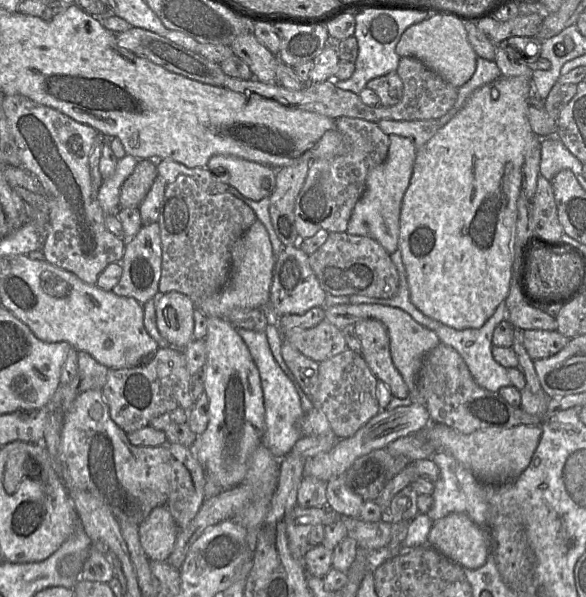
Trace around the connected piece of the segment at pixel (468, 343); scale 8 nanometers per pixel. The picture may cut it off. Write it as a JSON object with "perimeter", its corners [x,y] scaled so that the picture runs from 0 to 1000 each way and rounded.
{"perimeter":[[[679,415],[669,425],[666,425],[671,441],[674,442],[681,459],[681,481],[674,496],[660,501],[654,499],[633,499],[619,494],[602,492],[596,496],[599,509],[643,509],[681,516],[696,524],[713,543],[739,554],[749,571],[770,583],[773,583],[792,603],[799,620],[809,635],[809,638],[823,650],[836,657],[850,657],[858,648],[872,647],[872,640],[865,630],[865,618],[852,611],[840,598],[840,561],[852,541],[858,536],[865,536],[867,518],[862,508],[857,506],[843,523],[843,526],[829,538],[829,541],[817,551],[792,551],[776,553],[754,541],[739,536],[724,526],[720,526],[701,506],[698,479],[693,464],[693,452],[688,442],[684,420]]]}

